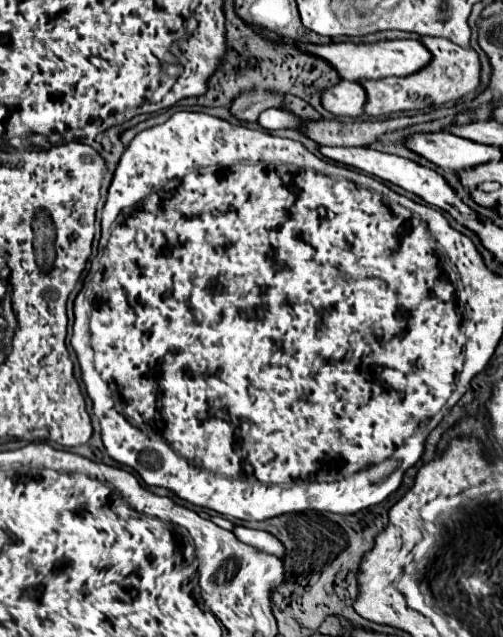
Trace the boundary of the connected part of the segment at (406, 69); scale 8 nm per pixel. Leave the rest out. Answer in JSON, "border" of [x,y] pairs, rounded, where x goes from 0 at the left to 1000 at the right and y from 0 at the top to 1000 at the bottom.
{"border":[[[753,64],[742,71],[702,71],[702,68],[662,68],[662,71],[606,71],[594,68],[594,77],[642,89],[654,96],[682,124],[690,127],[722,127],[722,124],[765,124],[765,121],[809,121],[841,108],[861,89],[853,77],[837,64]]]}

